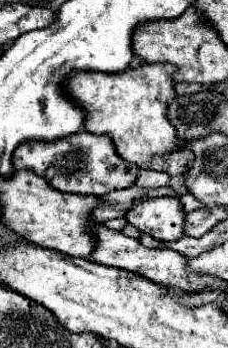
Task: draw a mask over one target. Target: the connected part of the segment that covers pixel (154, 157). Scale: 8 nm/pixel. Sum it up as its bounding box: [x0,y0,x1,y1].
[66,63,194,175]

